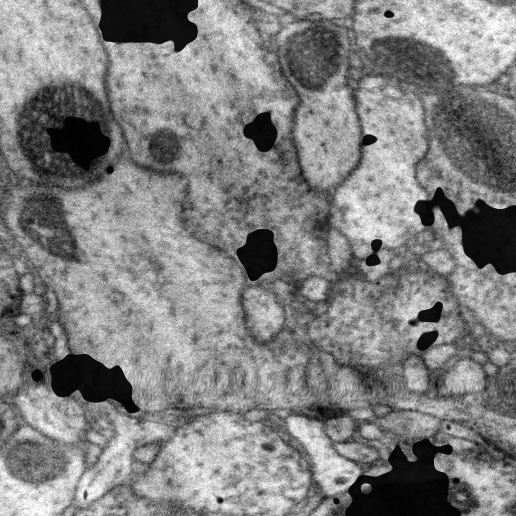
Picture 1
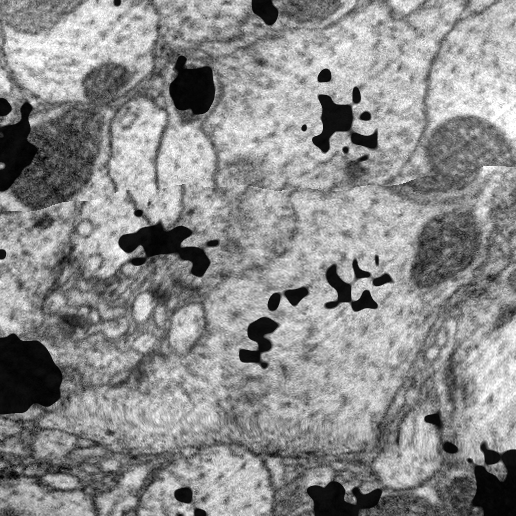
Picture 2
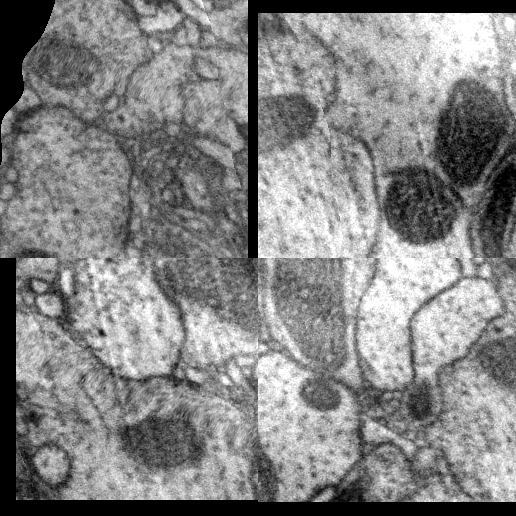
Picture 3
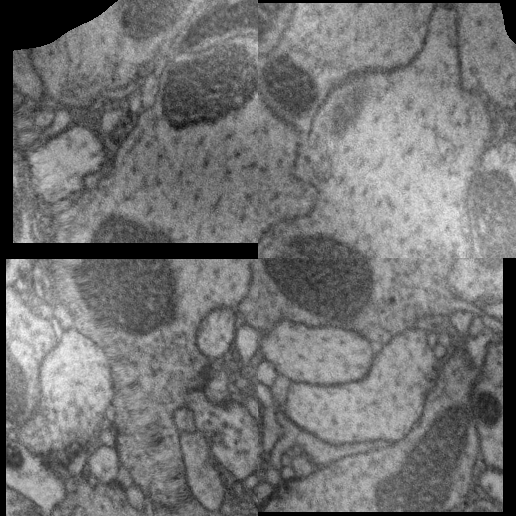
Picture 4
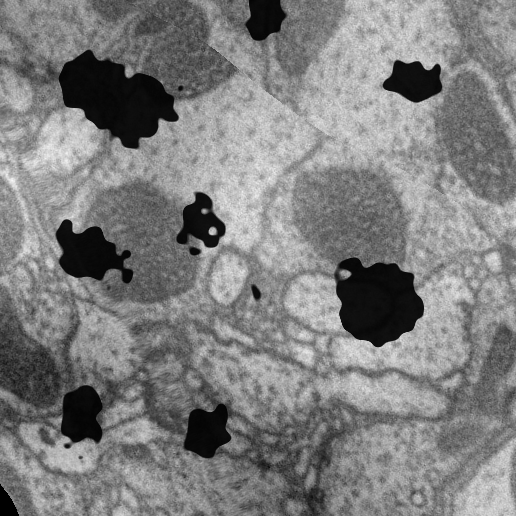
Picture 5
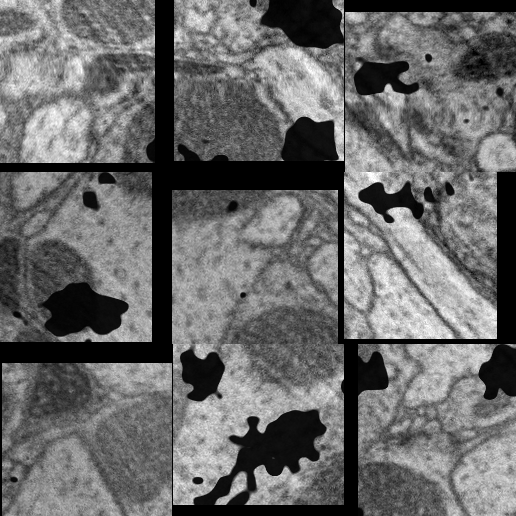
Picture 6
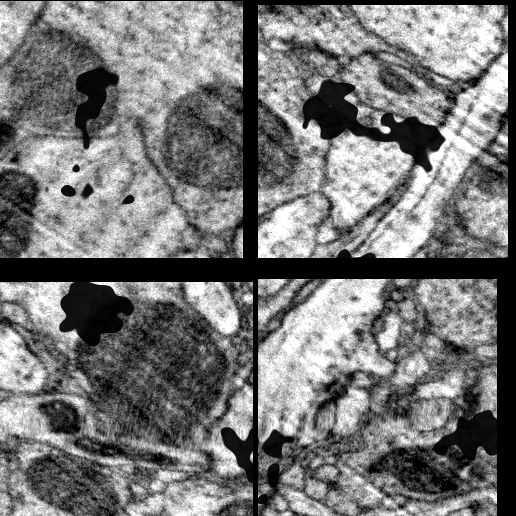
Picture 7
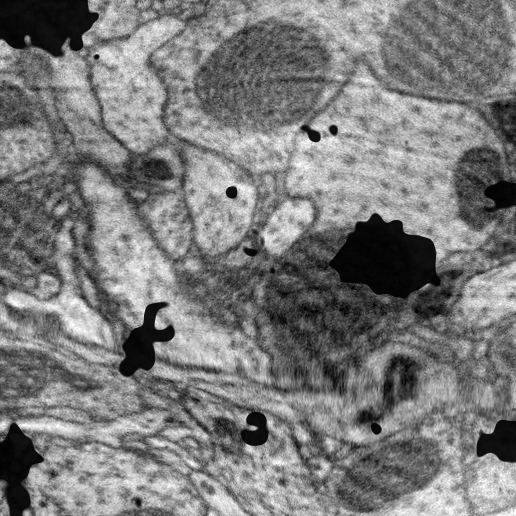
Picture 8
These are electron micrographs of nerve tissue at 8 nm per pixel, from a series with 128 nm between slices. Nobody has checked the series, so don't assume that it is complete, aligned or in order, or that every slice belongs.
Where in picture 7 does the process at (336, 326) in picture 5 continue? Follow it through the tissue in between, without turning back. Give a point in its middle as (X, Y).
(273, 250)

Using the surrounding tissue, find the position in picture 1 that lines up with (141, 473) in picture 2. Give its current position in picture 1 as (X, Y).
(308, 441)

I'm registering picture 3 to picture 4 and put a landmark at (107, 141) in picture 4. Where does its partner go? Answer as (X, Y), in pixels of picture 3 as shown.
(511, 30)

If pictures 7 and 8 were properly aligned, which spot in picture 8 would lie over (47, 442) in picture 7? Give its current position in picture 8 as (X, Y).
(423, 417)

